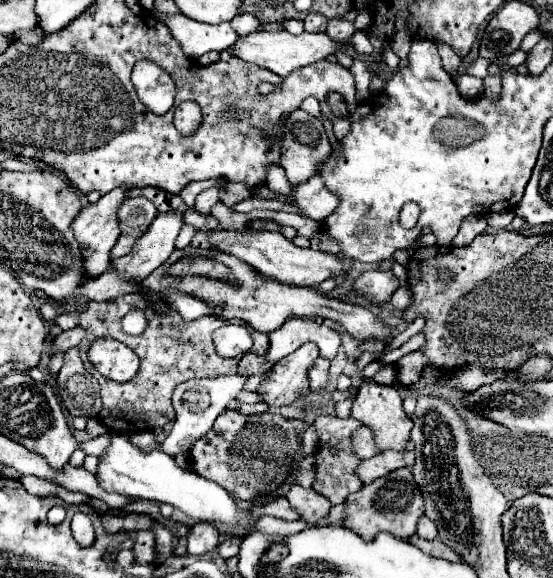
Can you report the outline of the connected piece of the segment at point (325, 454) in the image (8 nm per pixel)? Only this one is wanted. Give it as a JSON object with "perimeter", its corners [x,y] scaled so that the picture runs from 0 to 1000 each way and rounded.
{"perimeter":[[[575,720],[571,723],[571,751],[575,751],[575,782],[571,782],[571,830],[564,844],[571,844],[575,855],[590,858],[600,872],[618,872],[637,851],[647,851],[658,837],[644,824],[644,806],[655,799],[644,782],[637,782],[637,747],[640,740],[651,740],[651,727],[611,723],[611,720]]]}

